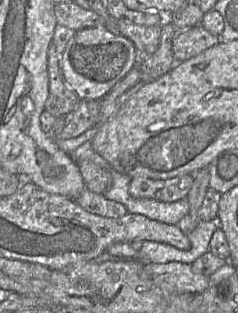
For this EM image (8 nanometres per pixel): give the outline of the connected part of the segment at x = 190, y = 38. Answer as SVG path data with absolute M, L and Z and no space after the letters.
M202 25L180 30L172 42L172 52L176 63L197 56L216 45L219 37L210 34Z

